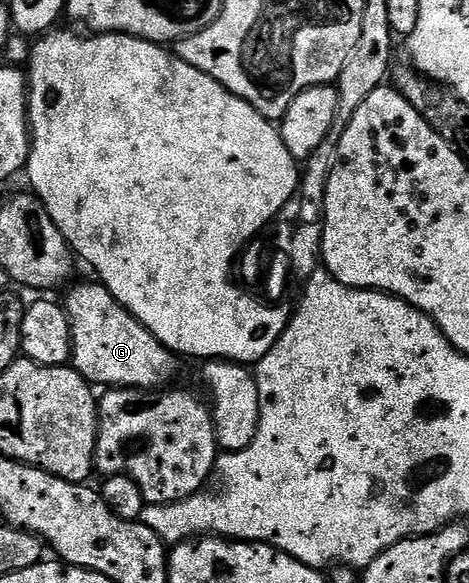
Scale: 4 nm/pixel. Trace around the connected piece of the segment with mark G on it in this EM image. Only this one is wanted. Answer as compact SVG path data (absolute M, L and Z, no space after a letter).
M93 282L82 283L79 287L71 286L65 292L67 295L66 299L64 298L64 306L72 333L70 353L74 370L82 374L87 383L91 385L103 383L103 388L106 389L117 389L119 387L133 387L135 389L165 388L169 384L166 382L178 371L179 360L174 352L169 351L131 311L122 307L107 287L103 287L101 282Z

